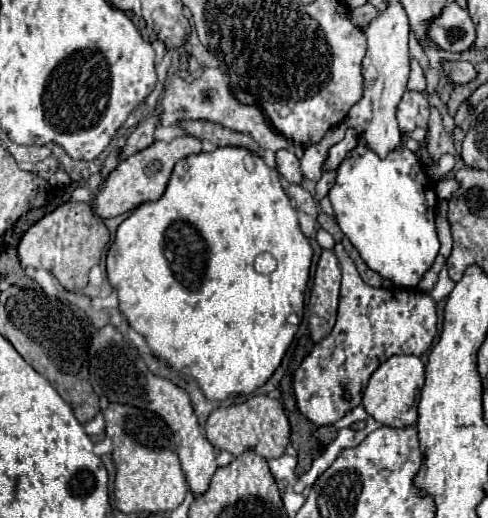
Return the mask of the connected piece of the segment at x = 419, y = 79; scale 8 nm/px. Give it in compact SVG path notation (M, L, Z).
M411 59L411 77L409 77L409 89L415 89L415 91L425 91L425 77L423 77L423 69L421 65Z

